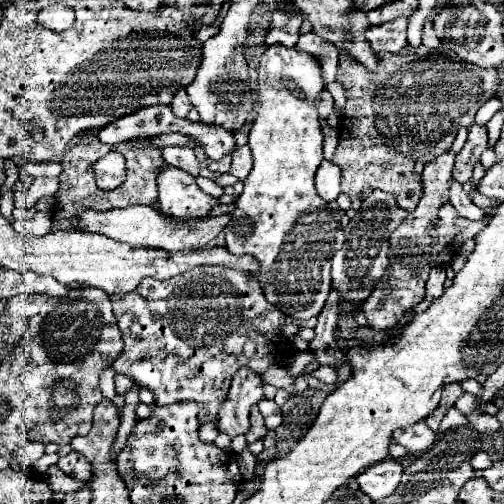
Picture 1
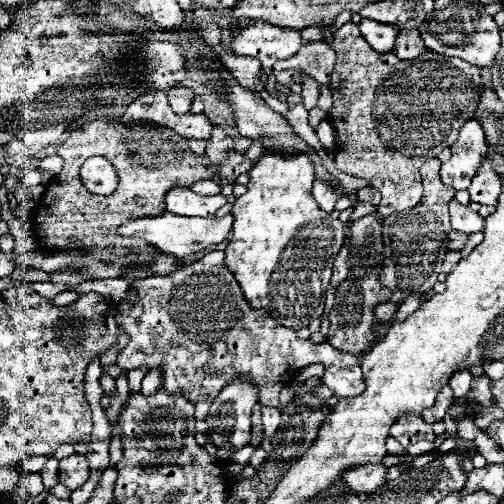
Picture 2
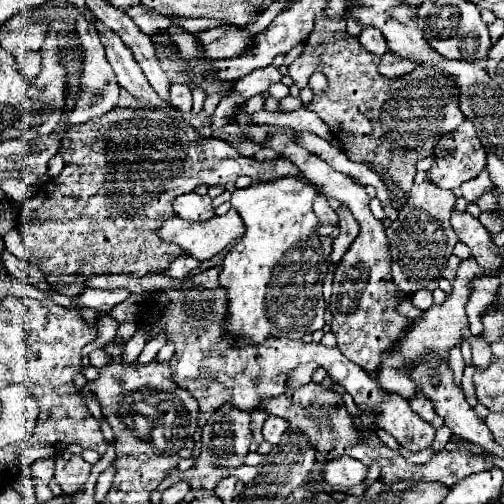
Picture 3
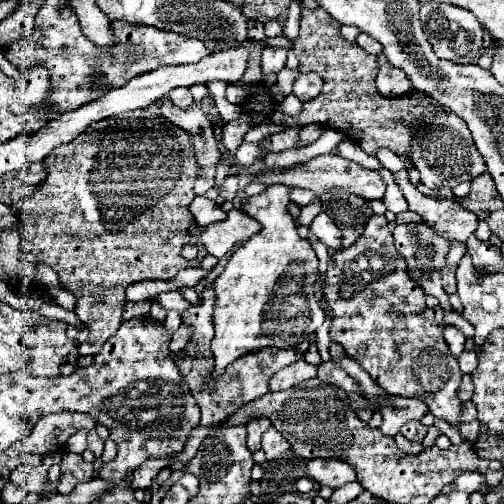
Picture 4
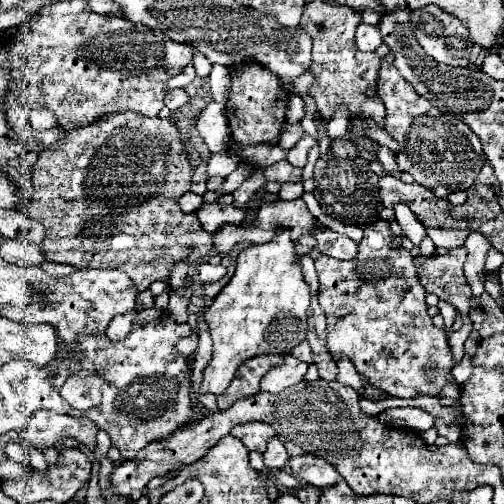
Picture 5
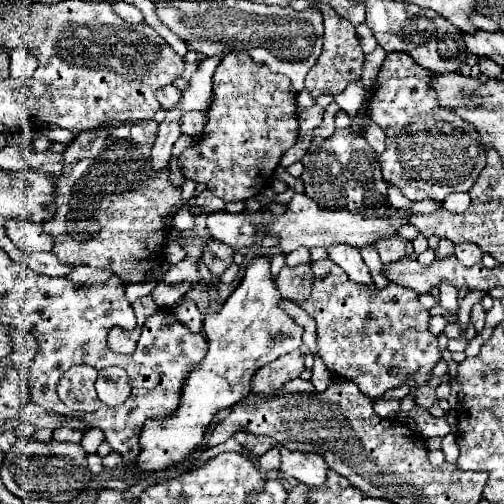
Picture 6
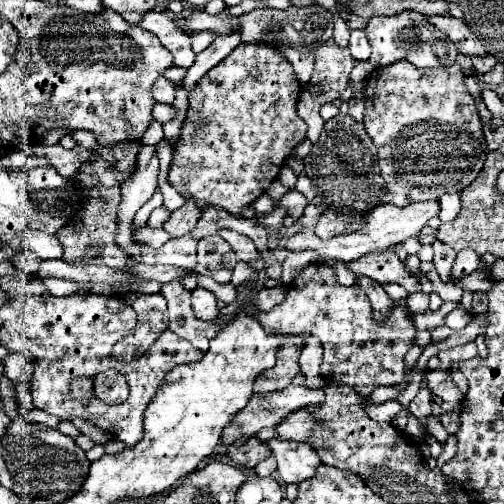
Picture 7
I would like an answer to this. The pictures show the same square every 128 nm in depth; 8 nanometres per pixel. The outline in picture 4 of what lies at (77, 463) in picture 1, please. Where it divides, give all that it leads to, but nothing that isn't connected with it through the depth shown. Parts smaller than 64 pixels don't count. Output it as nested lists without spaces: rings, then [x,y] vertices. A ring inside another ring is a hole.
[[[66,452],[59,466],[62,468],[62,474],[58,480],[58,494],[72,492],[80,482],[88,482],[94,478],[94,466],[84,462],[80,454]]]

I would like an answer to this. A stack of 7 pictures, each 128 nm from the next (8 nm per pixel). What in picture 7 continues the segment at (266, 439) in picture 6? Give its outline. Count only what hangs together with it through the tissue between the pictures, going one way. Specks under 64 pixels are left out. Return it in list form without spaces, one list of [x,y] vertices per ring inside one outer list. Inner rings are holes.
[[[250,438],[246,440],[242,446],[228,446],[226,454],[230,456],[230,460],[240,466],[240,468],[254,468],[258,462],[266,460],[270,456],[270,450],[266,448],[266,444],[260,444],[258,438]]]

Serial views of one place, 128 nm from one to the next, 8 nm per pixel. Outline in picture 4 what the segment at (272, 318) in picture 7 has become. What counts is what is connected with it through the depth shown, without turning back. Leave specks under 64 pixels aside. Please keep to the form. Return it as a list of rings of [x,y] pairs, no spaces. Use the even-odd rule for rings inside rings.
[[[373,215],[364,226],[358,242],[342,252],[336,252],[328,260],[326,278],[324,278],[324,296],[332,310],[330,322],[330,340],[340,344],[352,360],[356,360],[370,376],[394,396],[410,396],[422,400],[428,410],[454,426],[460,426],[460,408],[462,402],[456,396],[456,388],[460,386],[462,372],[458,368],[458,360],[450,354],[448,344],[442,338],[442,326],[435,321],[428,321],[420,315],[411,320],[412,314],[422,314],[426,308],[424,290],[410,280],[408,266],[404,264],[404,256],[398,254],[392,232],[388,228],[388,220],[384,215]]]

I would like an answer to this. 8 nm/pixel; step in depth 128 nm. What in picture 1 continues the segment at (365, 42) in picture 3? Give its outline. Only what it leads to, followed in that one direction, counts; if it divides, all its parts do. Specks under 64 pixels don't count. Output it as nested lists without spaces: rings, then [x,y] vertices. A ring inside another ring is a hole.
[[[404,16],[388,24],[372,26],[368,28],[368,40],[372,40],[372,48],[376,48],[376,52],[400,52],[404,46],[408,46],[406,26],[408,18]]]

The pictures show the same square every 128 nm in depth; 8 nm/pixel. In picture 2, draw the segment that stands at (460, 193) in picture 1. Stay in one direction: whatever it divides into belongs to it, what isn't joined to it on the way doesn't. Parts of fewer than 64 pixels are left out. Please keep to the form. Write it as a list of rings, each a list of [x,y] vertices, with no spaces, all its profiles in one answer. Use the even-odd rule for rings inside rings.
[[[452,200],[452,204],[450,204],[450,222],[456,232],[468,234],[468,236],[474,232],[480,232],[484,228],[484,218],[480,214],[472,212],[468,206],[458,204],[456,200]]]

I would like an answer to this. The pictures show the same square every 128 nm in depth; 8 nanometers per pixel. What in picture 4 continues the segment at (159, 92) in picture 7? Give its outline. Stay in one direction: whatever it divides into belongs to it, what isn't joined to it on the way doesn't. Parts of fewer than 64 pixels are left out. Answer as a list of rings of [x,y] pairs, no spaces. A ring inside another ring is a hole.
[[[176,88],[176,90],[172,90],[172,92],[168,94],[168,98],[170,98],[170,102],[172,102],[174,106],[178,106],[178,108],[182,108],[182,110],[186,110],[186,108],[190,108],[190,106],[194,104],[192,94],[190,94],[188,88]]]

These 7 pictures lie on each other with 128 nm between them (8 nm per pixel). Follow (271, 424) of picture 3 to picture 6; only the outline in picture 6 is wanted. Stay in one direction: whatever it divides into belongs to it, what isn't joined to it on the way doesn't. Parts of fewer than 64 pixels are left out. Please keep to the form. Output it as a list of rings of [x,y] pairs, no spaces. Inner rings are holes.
[[[274,446],[272,450],[268,450],[268,454],[264,454],[264,456],[258,458],[258,464],[260,464],[260,468],[264,468],[266,472],[278,470],[278,468],[280,468],[280,448]]]

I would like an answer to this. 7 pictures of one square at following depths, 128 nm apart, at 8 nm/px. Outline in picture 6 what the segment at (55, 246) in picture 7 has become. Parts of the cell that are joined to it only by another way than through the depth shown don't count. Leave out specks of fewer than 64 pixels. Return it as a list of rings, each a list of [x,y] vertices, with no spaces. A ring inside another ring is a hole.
[[[6,220],[6,234],[22,252],[50,252],[54,246],[54,238],[34,222]]]

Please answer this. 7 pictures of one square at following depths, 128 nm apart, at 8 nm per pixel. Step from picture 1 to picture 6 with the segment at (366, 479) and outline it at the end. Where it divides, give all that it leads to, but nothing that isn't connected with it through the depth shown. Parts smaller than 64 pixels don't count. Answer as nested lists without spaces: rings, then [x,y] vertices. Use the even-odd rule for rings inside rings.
[[[280,448],[280,456],[282,456],[280,470],[286,476],[296,478],[298,482],[302,482],[306,486],[320,486],[320,484],[324,484],[328,466],[324,464],[322,456],[316,456],[312,452],[288,450],[288,448]]]

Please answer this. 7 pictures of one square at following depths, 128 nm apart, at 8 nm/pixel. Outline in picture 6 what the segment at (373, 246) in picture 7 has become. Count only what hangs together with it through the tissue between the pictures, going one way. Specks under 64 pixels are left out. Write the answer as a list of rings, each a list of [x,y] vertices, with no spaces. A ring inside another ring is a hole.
[[[296,194],[288,204],[286,212],[274,216],[274,222],[268,226],[268,234],[280,236],[282,252],[294,252],[300,246],[328,248],[332,244],[348,244],[360,250],[364,246],[374,246],[376,240],[384,240],[384,236],[398,236],[398,228],[402,224],[410,224],[410,216],[412,216],[410,210],[398,210],[374,218],[366,218],[362,214],[350,214],[350,212],[320,210],[312,198],[304,194]]]

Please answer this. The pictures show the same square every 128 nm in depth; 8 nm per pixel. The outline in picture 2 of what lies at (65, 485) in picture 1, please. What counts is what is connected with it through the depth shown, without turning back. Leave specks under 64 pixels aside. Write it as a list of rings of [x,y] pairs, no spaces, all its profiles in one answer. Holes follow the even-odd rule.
[[[50,458],[44,468],[40,470],[40,476],[42,476],[42,482],[44,482],[44,488],[52,488],[58,484],[58,460],[56,458]]]

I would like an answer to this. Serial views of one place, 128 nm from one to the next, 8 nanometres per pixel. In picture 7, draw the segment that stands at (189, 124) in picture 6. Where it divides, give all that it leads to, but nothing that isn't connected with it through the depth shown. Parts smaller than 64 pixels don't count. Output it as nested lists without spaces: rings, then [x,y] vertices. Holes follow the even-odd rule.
[[[154,104],[154,110],[152,110],[152,118],[154,120],[158,120],[160,124],[164,124],[164,122],[168,122],[168,120],[172,120],[174,116],[176,116],[176,110],[172,108],[172,106],[164,106],[164,104]]]

